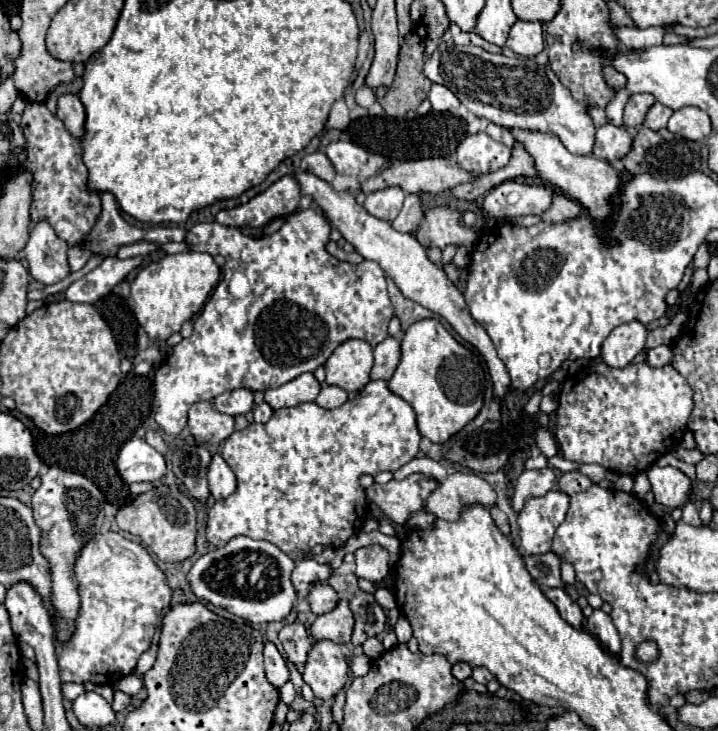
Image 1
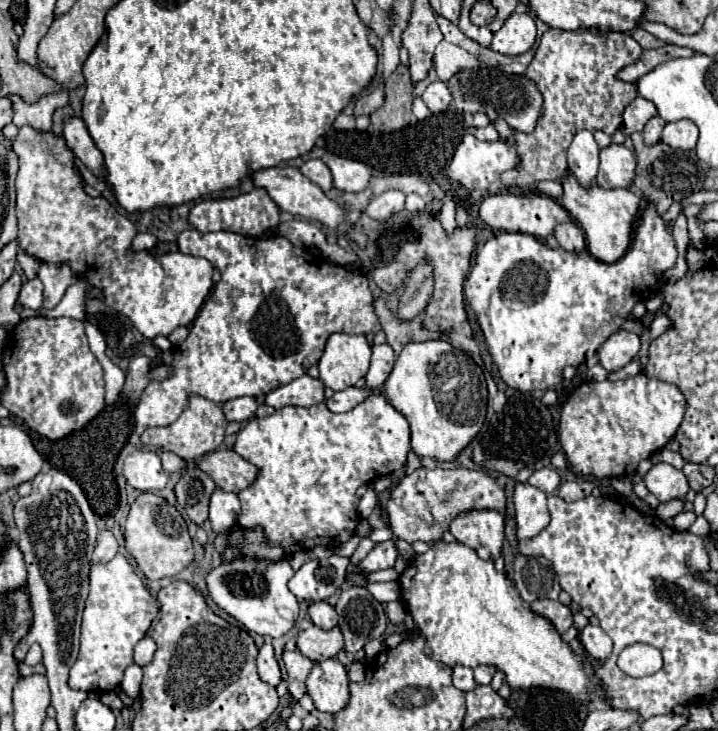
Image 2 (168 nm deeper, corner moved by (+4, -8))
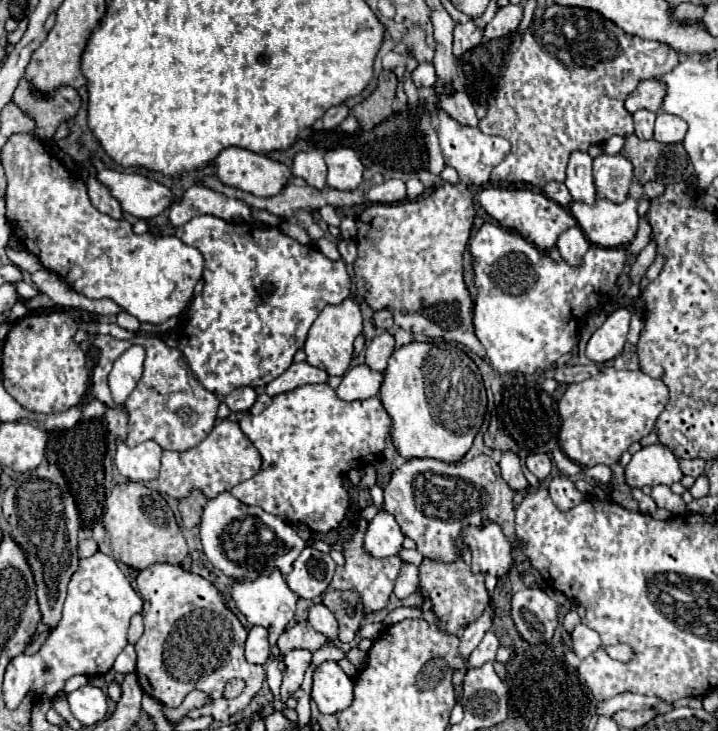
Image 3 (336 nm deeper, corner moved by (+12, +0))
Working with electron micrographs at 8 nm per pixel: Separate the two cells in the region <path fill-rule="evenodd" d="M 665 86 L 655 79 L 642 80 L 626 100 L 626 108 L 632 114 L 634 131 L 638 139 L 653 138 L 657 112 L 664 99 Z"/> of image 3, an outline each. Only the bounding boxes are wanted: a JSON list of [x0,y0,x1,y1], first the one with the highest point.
[[626,79,665,114],[632,109,657,139]]

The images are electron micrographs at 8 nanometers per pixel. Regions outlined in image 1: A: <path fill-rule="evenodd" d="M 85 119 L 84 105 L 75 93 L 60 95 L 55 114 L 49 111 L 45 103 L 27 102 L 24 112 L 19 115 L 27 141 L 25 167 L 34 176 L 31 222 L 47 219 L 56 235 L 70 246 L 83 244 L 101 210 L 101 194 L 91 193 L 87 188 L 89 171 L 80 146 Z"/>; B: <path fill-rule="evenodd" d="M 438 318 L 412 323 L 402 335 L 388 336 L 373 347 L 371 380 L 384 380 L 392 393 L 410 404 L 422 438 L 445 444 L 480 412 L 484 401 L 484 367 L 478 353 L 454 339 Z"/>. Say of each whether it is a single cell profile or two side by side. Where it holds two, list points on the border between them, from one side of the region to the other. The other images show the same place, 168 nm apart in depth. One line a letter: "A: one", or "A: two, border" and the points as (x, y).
A: two, border (55, 113), (63, 125), (79, 140)
B: two, border (399, 338), (399, 362), (388, 381)

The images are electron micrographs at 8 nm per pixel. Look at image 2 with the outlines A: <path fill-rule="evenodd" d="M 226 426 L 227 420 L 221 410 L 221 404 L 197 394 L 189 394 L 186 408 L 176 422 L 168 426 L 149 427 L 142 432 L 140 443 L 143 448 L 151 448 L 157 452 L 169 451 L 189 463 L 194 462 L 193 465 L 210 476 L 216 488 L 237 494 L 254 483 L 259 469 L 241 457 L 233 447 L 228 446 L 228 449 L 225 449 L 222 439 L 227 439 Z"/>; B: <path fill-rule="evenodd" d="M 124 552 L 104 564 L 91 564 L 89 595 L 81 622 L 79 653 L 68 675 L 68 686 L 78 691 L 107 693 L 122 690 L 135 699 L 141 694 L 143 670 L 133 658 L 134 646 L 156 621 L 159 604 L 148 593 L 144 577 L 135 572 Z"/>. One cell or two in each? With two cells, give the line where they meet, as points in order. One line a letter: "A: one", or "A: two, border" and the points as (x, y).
A: two, border (222, 446), (207, 453), (193, 461)
B: two, border (134, 662), (123, 672), (119, 689)

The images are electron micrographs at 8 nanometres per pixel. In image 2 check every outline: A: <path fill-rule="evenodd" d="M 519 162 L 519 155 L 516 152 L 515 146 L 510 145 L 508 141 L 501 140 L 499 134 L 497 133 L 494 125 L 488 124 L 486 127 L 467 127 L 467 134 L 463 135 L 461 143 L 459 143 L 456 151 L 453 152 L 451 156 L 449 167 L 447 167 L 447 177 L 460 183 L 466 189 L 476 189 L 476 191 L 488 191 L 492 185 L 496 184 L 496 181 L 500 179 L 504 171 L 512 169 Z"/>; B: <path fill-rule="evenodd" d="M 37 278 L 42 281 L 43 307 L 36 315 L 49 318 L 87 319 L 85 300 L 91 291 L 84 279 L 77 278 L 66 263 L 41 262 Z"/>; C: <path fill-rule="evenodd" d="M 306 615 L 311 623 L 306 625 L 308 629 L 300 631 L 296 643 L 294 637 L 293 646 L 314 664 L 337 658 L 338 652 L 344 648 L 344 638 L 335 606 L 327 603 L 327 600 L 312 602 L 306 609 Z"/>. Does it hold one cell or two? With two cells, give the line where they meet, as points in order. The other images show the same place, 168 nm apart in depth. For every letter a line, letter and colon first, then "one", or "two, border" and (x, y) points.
A: two, border (467, 132), (469, 131), (480, 140), (500, 140)
B: two, border (77, 278), (54, 306), (46, 309), (43, 305)
C: two, border (311, 623), (324, 629), (338, 626)

